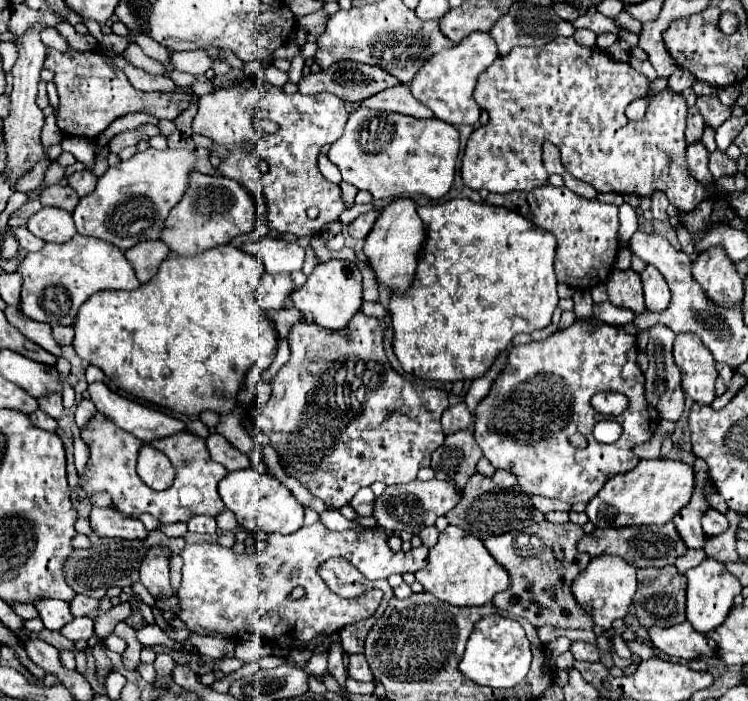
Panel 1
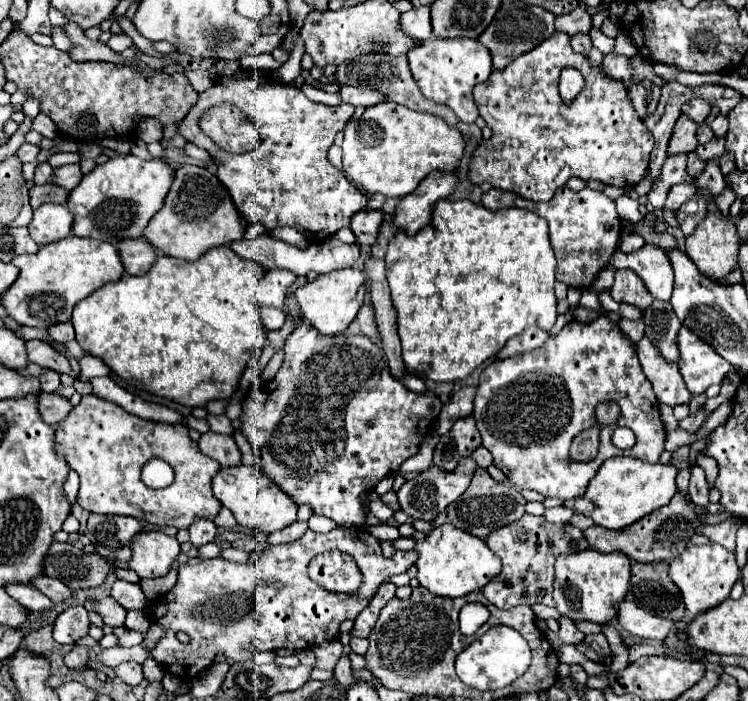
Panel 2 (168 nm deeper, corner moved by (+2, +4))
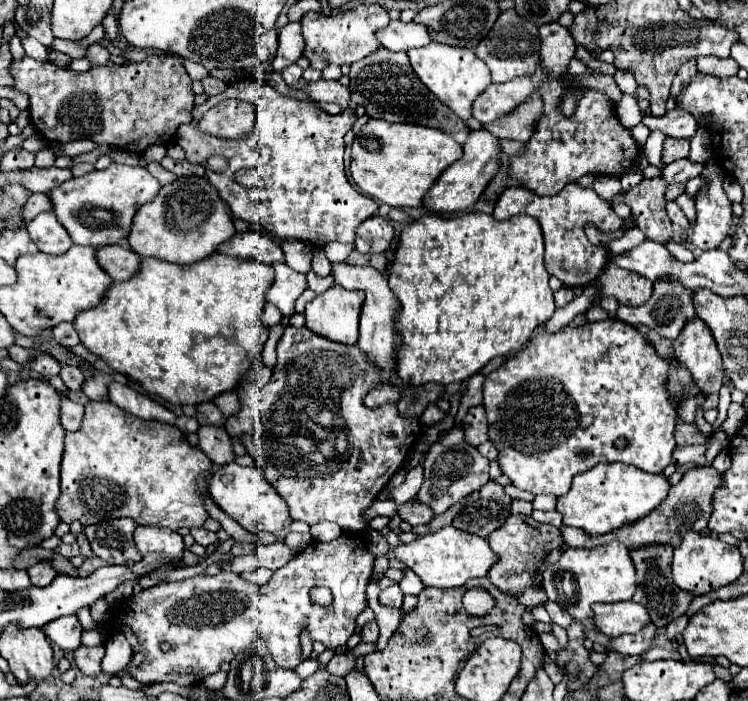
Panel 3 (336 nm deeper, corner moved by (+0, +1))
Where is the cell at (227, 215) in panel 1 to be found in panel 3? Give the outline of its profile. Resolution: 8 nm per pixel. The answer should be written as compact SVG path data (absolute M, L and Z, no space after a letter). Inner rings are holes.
M181 176L175 182L163 186L151 204L139 208L127 242L129 248L143 258L155 256L159 260L189 266L215 254L217 246L231 240L235 232L233 216L227 204L221 200L217 188L207 178Z

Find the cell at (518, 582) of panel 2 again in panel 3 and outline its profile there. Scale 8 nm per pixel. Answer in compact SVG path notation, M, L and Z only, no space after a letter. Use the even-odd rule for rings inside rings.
M509 516L507 524L503 524L503 528L497 528L487 540L491 550L495 550L499 556L499 562L489 572L489 580L495 588L509 596L519 596L527 588L541 588L541 574L551 568L557 558L561 558L561 552L565 548L569 548L559 530L553 526L529 522L529 516Z

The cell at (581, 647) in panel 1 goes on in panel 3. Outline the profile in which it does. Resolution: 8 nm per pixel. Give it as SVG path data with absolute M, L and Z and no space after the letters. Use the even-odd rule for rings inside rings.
M547 602L545 604L545 610L547 610L547 614L551 616L551 620L553 620L553 624L557 624L557 626L561 626L561 628L569 628L571 626L571 616L567 616L567 612L563 612L563 608L559 608L557 604L551 604L551 602Z

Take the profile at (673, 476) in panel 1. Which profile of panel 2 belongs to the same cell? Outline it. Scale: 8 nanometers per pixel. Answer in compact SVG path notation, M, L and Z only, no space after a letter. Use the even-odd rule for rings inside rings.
M615 457L599 467L593 481L589 481L583 497L569 499L563 505L569 507L573 513L587 515L597 525L603 525L607 529L623 529L671 501L671 497L677 493L675 475L675 465L653 465L633 457Z

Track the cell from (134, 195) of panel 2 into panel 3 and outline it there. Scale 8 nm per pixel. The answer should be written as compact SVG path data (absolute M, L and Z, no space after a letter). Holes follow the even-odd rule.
M113 162L105 170L93 170L81 178L71 178L51 192L53 212L57 220L65 226L75 244L87 246L107 246L125 240L131 230L131 220L135 212L151 202L161 190L161 182L153 178L147 168L125 166Z

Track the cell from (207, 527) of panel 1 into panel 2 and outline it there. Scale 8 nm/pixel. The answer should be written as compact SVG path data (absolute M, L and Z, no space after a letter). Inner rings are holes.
M197 519L193 521L193 525L189 527L189 535L191 535L191 543L195 547L211 543L217 535L217 527L213 521L205 521L205 519Z

